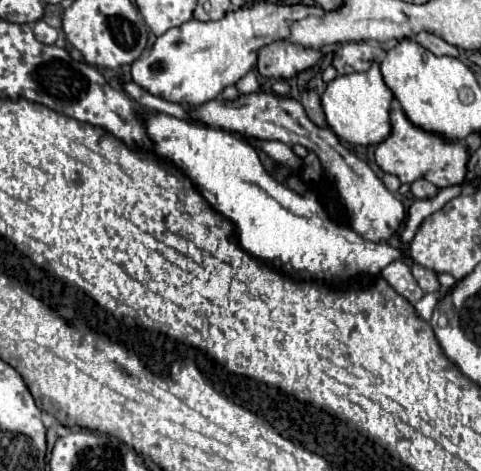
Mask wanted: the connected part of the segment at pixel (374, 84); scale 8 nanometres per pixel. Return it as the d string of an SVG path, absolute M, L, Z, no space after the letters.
M374 61L366 73L350 73L340 75L332 83L328 83L322 95L322 109L326 115L328 127L338 135L338 139L348 141L352 145L380 145L390 137L390 103L394 95L386 87L380 63Z

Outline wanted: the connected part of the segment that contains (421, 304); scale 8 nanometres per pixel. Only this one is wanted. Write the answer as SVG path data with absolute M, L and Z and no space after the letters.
M428 293L428 295L424 295L424 297L414 305L418 317L424 319L424 321L430 321L430 317L432 317L432 309L434 309L434 305L436 305L438 299L440 299L438 293Z

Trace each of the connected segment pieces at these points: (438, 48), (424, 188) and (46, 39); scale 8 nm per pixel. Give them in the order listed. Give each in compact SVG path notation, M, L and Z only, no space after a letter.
M418 33L416 41L426 47L428 51L432 51L434 55L448 55L448 57L458 57L458 49L450 43L446 43L444 39L432 35L432 33Z
M416 179L410 185L410 191L416 199L426 199L426 197L434 197L438 193L438 187L434 187L432 183L428 183L426 179Z
M42 19L34 25L34 35L36 35L38 41L42 41L42 43L46 43L46 45L56 43L56 39L58 39L58 31L52 29L50 25L46 25Z

